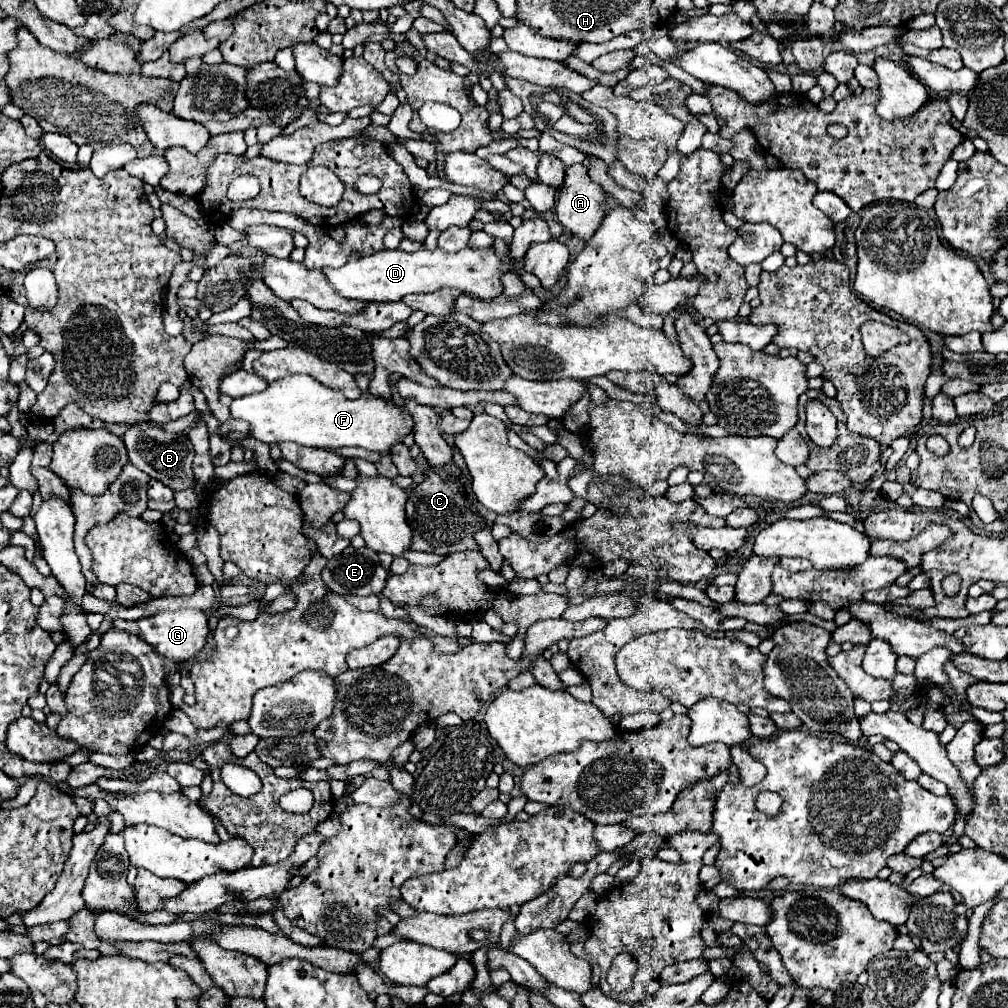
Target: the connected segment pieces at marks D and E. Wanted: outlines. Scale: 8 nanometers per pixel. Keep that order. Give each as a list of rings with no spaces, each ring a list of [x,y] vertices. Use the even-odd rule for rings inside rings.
[[[506,242],[508,246],[508,260],[510,264],[504,266],[502,258],[498,256],[496,248],[490,246],[490,248],[464,248],[460,252],[444,252],[440,248],[436,248],[434,252],[432,250],[418,250],[414,254],[408,254],[408,252],[402,252],[402,250],[382,250],[382,252],[376,252],[376,254],[370,254],[370,256],[354,256],[348,264],[344,264],[342,268],[324,268],[324,274],[328,276],[330,284],[336,288],[336,292],[340,296],[346,296],[346,298],[356,298],[356,300],[368,300],[368,302],[394,302],[394,300],[400,300],[402,296],[410,294],[410,292],[436,292],[444,286],[456,286],[456,288],[462,288],[464,294],[470,294],[474,298],[480,298],[480,300],[492,300],[496,296],[500,296],[504,292],[504,286],[502,286],[502,274],[506,272],[512,272],[516,276],[522,274],[522,268],[524,268],[524,262],[518,262],[514,260],[512,252],[510,252],[510,242]]]
[[[348,546],[342,554],[330,558],[322,570],[324,584],[336,594],[380,594],[386,586],[386,578],[388,574],[378,554],[368,548]]]

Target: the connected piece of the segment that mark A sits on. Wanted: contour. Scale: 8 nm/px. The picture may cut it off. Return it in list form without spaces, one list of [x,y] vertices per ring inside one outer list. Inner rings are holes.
[[[572,164],[566,168],[566,180],[564,180],[564,186],[558,194],[558,202],[556,202],[556,216],[558,216],[558,222],[568,230],[572,232],[574,236],[582,238],[584,242],[588,242],[588,238],[596,232],[596,228],[600,226],[600,220],[602,216],[606,214],[606,190],[592,182],[592,178],[588,176],[588,170],[584,164]]]

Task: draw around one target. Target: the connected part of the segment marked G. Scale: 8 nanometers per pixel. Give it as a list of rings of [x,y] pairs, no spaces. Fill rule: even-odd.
[[[182,608],[176,612],[160,612],[152,618],[142,618],[138,620],[138,626],[140,626],[140,638],[148,642],[154,650],[158,650],[162,656],[174,662],[188,662],[196,654],[200,654],[204,650],[206,636],[210,634],[206,614],[202,610],[190,610],[190,608]]]

